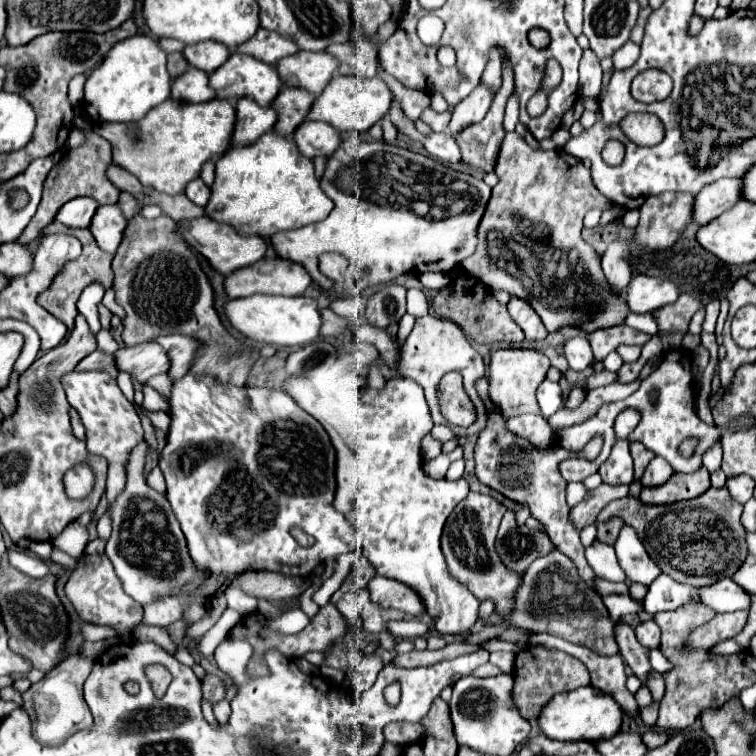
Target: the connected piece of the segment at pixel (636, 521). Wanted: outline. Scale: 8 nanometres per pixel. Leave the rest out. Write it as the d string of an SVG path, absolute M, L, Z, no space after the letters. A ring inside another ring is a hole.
M709 488L693 500L673 504L643 504L639 498L625 496L607 504L603 512L599 512L597 522L621 518L623 524L637 532L647 554L659 564L659 568L663 568L665 574L681 584L707 586L715 584L715 580L731 578L747 556L741 512L743 506L731 500L727 488Z

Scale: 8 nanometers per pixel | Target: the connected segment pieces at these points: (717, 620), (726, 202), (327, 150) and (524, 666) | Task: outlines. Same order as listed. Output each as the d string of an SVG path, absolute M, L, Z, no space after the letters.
M737 610L731 614L715 614L713 620L705 622L701 628L695 628L685 642L687 650L707 650L717 642L733 638L747 624L746 610Z
M723 178L713 184L707 184L701 188L699 194L695 194L691 220L703 226L725 210L733 208L737 200L741 200L741 180Z
M305 120L305 124L299 124L299 128L293 132L293 140L299 152L307 158L331 156L343 142L339 130L331 128L329 124L311 122L311 120Z
M545 646L523 648L515 656L515 672L513 674L515 674L515 684L511 690L513 702L525 720L537 718L543 704L547 704L547 700L551 700L551 696L591 684L589 671L584 664L561 650L551 650Z

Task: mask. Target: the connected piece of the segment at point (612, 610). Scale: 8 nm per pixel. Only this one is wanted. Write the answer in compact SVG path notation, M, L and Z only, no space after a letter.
M610 594L603 597L603 602L615 622L625 614L633 614L633 608L643 610L643 606L635 606L627 594Z

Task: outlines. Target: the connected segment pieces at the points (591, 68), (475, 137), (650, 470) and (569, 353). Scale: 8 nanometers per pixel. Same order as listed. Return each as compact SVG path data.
M589 50L583 52L579 74L581 74L581 80L579 80L581 94L597 98L599 90L601 90L601 76L603 76L603 72L601 72L601 64L593 58L593 54Z
M503 60L503 86L499 94L493 98L487 116L479 124L465 128L457 136L457 144L461 148L465 164L479 168L483 172L495 170L499 148L505 136L503 114L505 114L505 102L511 96L511 88L513 88L511 68L507 68L507 60Z
M655 456L649 466L645 468L643 476L641 476L641 484L643 486L659 486L663 482L667 482L673 474L673 468L669 466L669 462L661 456Z
M575 336L575 338L569 338L565 344L565 356L567 356L567 362L569 362L569 368L581 372L585 370L591 360L593 360L593 354L591 354L591 346L589 346L589 340L587 336Z

